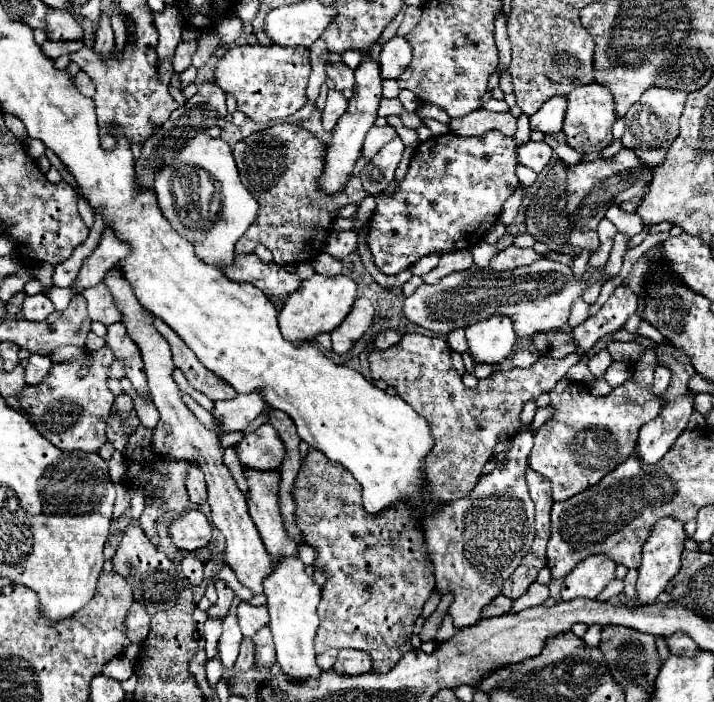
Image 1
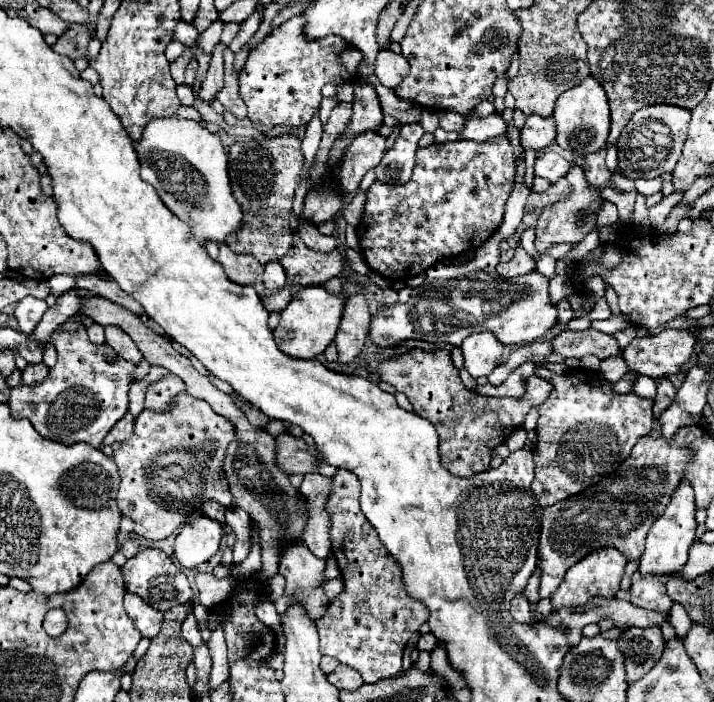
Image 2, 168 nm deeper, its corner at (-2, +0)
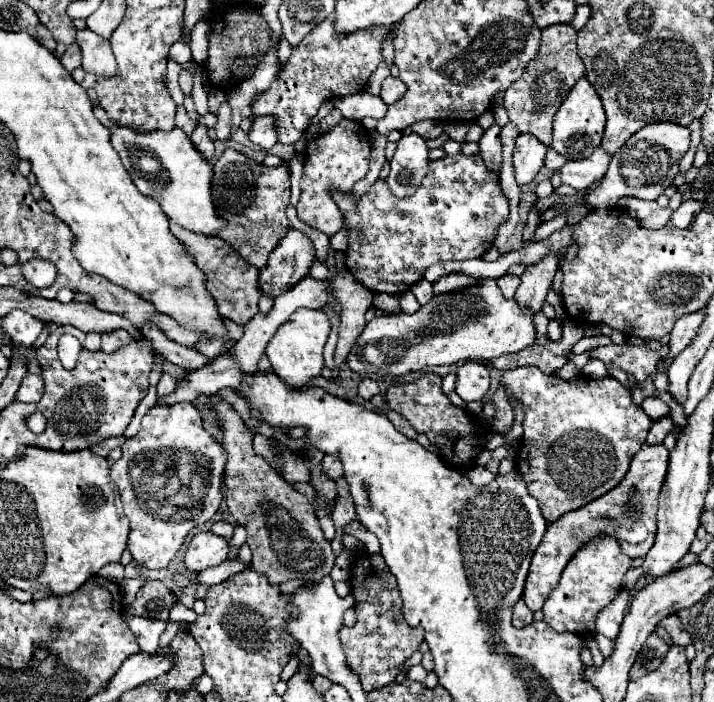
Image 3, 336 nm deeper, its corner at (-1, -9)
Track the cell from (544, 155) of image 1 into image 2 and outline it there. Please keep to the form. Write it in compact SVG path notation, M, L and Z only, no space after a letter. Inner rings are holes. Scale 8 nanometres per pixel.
M551 150L541 152L539 158L535 160L535 176L541 176L549 182L555 182L557 178L565 176L569 172L569 168L571 168L571 164L561 154L551 152Z

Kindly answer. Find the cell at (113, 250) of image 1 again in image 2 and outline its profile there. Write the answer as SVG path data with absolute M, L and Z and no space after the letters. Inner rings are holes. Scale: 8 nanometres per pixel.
M73 288L73 290L67 290L65 294L61 294L57 298L57 302L45 312L45 316L41 318L41 322L37 324L35 332L31 334L37 342L47 342L49 340L49 334L57 328L57 324L65 322L69 316L77 314L79 312L79 306L81 306L81 294L79 294L79 288Z

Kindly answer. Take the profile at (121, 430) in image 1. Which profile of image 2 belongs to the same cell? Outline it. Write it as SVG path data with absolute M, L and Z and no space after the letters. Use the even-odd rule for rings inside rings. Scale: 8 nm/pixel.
M127 412L125 414L125 418L121 418L121 422L117 422L115 426L113 426L113 430L105 436L105 444L113 444L113 442L125 442L131 434L133 434L133 430L135 430L135 418L133 418L133 414L131 412Z

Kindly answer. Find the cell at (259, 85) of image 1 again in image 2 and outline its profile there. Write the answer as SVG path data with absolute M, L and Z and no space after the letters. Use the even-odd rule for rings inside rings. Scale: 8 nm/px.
M295 16L273 28L267 38L251 48L249 58L239 74L239 96L247 106L247 118L255 126L299 126L307 124L321 102L321 88L327 82L349 82L357 76L363 54L349 46L341 36L323 40L305 40L303 16Z

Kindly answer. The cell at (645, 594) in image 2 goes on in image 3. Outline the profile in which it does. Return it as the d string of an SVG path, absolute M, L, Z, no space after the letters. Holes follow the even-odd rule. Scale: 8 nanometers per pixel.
M668 615L660 625L670 633L670 637L672 637L672 643L674 643L674 645L686 647L686 645L690 645L690 643L692 643L692 641L690 641L690 635L688 635L688 631L684 629L684 625L680 623L678 615Z

